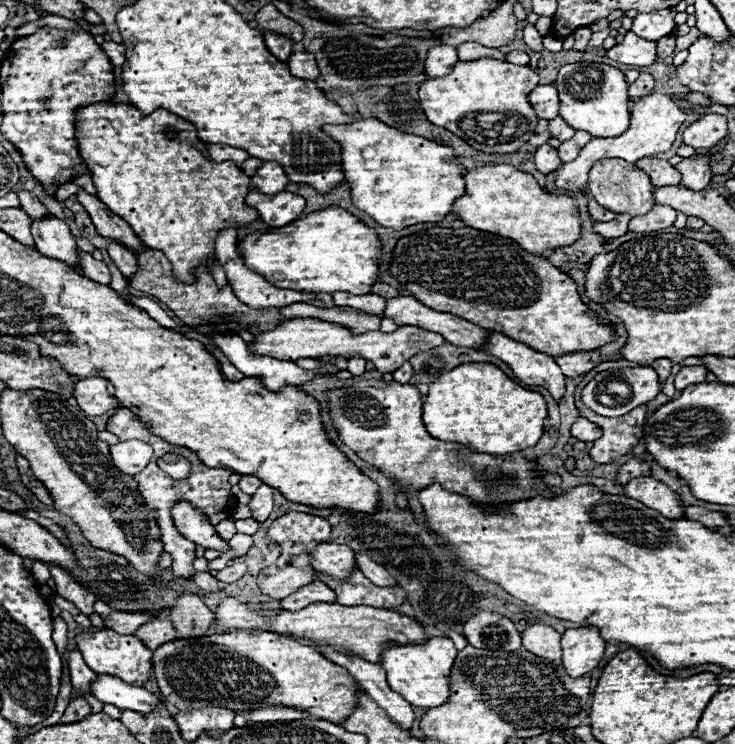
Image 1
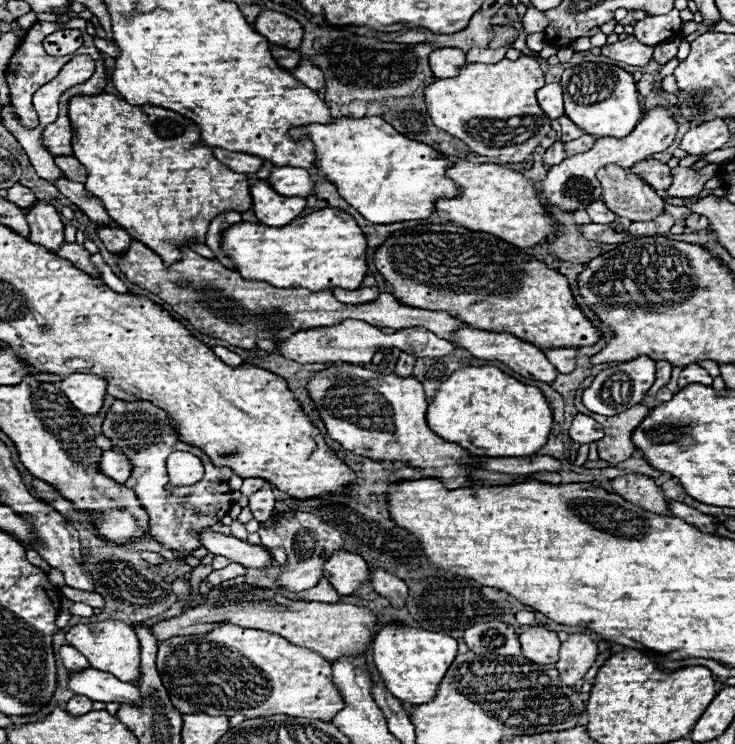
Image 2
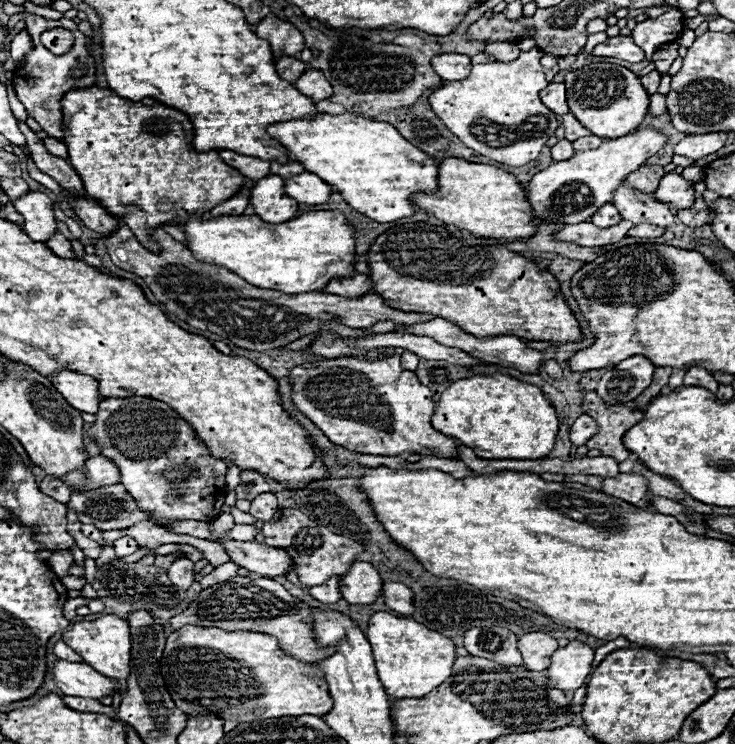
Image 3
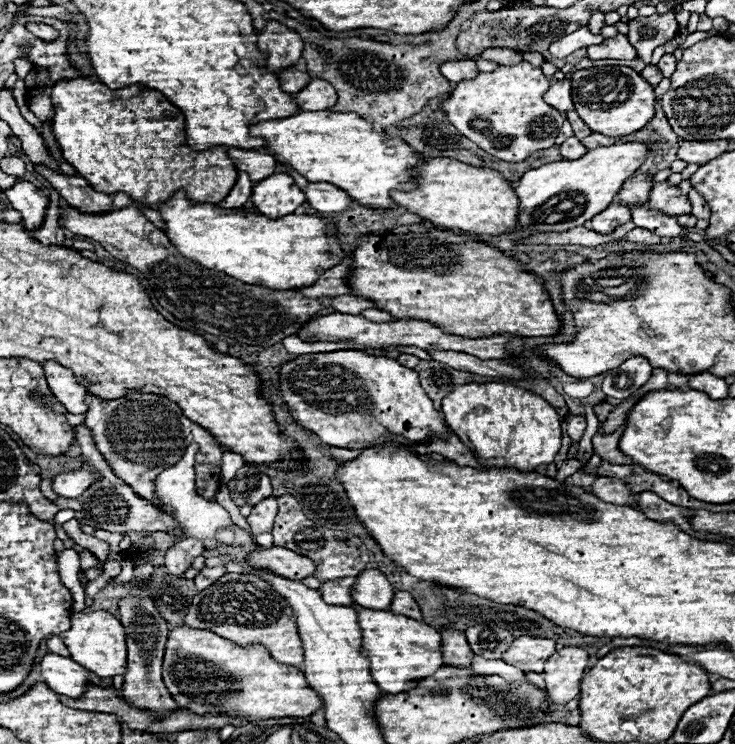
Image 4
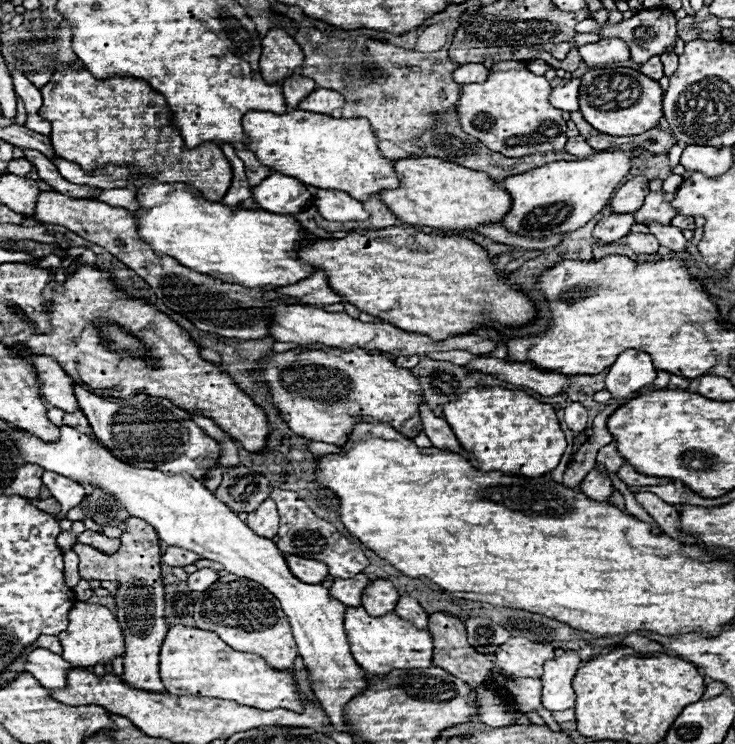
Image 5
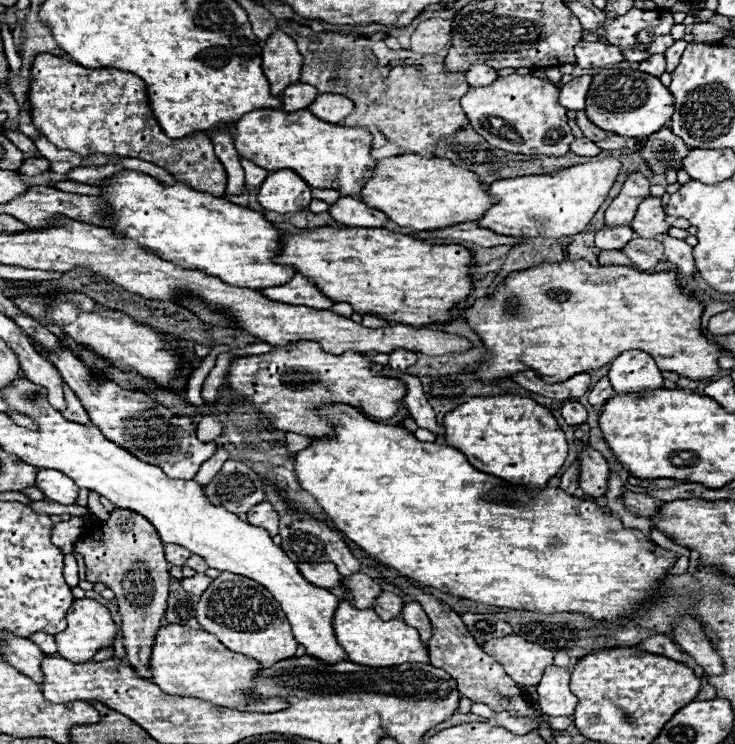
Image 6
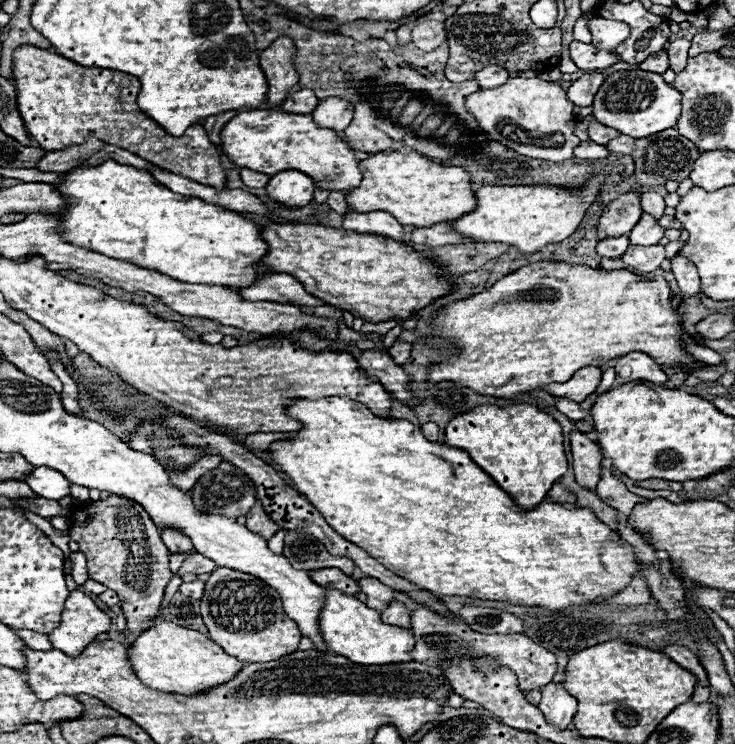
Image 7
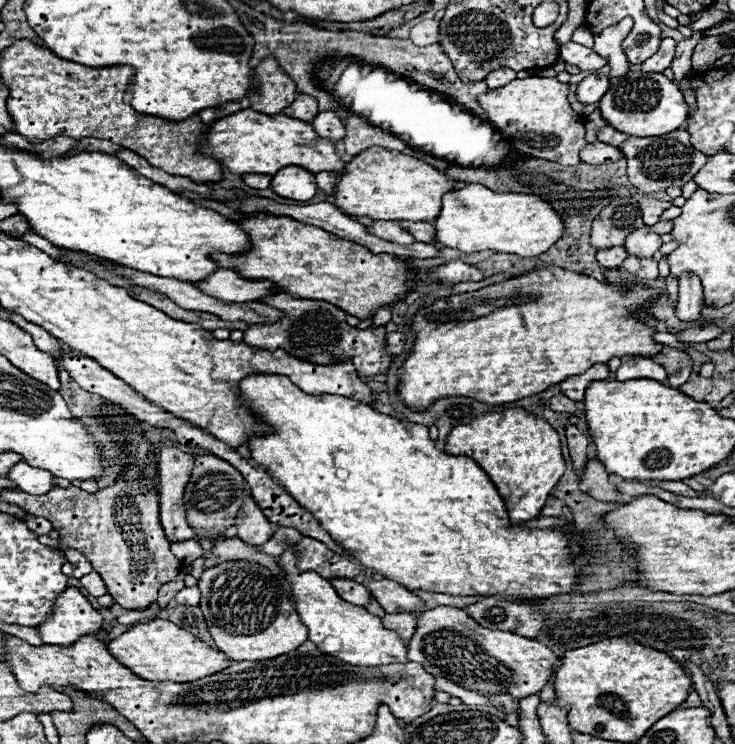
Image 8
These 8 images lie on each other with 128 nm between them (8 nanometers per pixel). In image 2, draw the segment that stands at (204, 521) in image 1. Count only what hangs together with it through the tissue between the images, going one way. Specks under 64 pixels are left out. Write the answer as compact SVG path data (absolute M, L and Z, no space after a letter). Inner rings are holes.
M202 528L198 532L198 538L200 538L202 546L208 552L212 552L214 556L226 556L232 562L238 562L246 568L266 568L272 562L270 552L264 550L262 546L254 546L254 544L242 542L234 536L212 532L210 528Z

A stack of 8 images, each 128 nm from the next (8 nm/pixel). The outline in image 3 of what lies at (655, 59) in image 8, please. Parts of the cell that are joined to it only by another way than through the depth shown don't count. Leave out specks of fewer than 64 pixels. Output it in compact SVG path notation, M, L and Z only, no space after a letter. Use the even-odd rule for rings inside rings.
M650 72L646 76L642 76L642 86L646 88L648 94L654 94L658 90L658 84L660 84L660 72Z

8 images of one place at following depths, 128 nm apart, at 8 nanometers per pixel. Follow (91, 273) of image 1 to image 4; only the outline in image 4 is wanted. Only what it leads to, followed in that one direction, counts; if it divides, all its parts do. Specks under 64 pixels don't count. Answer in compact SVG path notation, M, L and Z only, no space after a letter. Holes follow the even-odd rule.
M54 188L49 189L50 204L48 206L48 212L46 212L46 218L44 218L44 224L36 230L36 232L30 232L38 242L42 244L48 244L48 246L64 246L64 230L60 228L60 214L58 206L58 198L60 195Z

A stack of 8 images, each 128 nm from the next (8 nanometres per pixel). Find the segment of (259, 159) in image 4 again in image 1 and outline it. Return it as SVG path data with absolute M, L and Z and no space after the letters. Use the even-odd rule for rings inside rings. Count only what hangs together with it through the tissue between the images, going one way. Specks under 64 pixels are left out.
M208 144L208 154L212 156L214 162L226 162L226 160L234 160L236 164L242 164L248 154L240 148L232 148L228 144Z

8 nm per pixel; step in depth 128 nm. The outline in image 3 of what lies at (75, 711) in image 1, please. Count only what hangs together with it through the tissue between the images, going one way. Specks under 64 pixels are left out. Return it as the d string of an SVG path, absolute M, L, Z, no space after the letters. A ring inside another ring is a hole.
M64 698L64 702L66 702L68 708L78 710L78 712L100 712L100 714L116 716L116 712L114 712L110 706L100 704L100 700L92 702L92 700L86 700L86 698Z

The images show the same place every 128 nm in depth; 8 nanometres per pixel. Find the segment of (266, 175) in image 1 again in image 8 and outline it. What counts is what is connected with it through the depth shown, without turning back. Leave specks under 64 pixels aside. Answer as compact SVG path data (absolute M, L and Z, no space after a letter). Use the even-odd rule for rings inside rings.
M374 220L370 226L366 226L366 230L382 240L388 242L396 242L396 244L414 244L416 240L398 226L396 220Z

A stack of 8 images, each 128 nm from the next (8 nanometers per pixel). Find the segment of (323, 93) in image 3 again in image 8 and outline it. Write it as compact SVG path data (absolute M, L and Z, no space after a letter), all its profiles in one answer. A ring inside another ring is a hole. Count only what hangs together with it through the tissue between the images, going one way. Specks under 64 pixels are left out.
M328 110L328 112L318 112L318 116L312 120L312 126L314 126L314 130L316 130L320 136L330 138L332 142L342 140L344 134L346 134L346 128L344 128L340 116L338 116L336 112L332 112L332 110Z

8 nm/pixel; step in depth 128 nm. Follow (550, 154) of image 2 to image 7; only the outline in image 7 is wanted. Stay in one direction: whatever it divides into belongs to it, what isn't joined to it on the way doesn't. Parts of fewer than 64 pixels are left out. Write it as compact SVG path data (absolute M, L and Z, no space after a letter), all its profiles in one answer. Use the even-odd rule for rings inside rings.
M588 140L588 142L580 142L580 146L574 148L574 156L576 158L586 158L586 160L598 160L598 158L606 158L610 152L606 150L606 146L596 146L596 142Z

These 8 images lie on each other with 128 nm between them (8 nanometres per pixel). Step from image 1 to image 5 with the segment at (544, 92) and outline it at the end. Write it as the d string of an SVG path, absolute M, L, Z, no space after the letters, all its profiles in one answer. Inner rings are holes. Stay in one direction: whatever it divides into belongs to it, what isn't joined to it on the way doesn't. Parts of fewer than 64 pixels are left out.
M578 78L568 80L566 84L558 84L550 94L550 104L564 110L564 112L576 112L578 110Z

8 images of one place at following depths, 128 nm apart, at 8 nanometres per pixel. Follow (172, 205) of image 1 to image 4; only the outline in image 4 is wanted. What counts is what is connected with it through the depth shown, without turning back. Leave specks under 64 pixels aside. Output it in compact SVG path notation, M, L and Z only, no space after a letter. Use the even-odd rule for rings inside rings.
M76 78L58 82L52 88L52 104L56 110L52 130L64 160L72 164L78 176L82 176L98 192L124 192L138 206L160 208L160 204L168 202L168 198L182 188L188 200L194 204L218 204L230 194L238 180L238 170L232 166L232 160L222 148L214 146L206 152L190 150L186 144L184 114L156 90L142 90L140 86L110 90L108 86L92 82L90 78Z

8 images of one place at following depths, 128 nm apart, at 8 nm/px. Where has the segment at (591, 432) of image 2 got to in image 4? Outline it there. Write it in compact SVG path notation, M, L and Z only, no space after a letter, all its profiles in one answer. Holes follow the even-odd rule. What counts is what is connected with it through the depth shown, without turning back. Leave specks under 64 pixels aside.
M570 416L570 420L568 420L568 436L572 438L572 442L580 442L584 430L586 430L586 418L584 416Z

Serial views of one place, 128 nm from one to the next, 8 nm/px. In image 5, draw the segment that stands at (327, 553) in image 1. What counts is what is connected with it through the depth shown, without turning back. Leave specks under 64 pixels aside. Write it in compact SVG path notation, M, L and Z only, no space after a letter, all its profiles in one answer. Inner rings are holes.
M376 578L374 582L370 582L370 586L364 588L362 606L366 608L366 612L370 616L382 616L382 614L388 614L394 610L398 598L400 598L400 594L396 592L396 588L392 586L390 580Z

